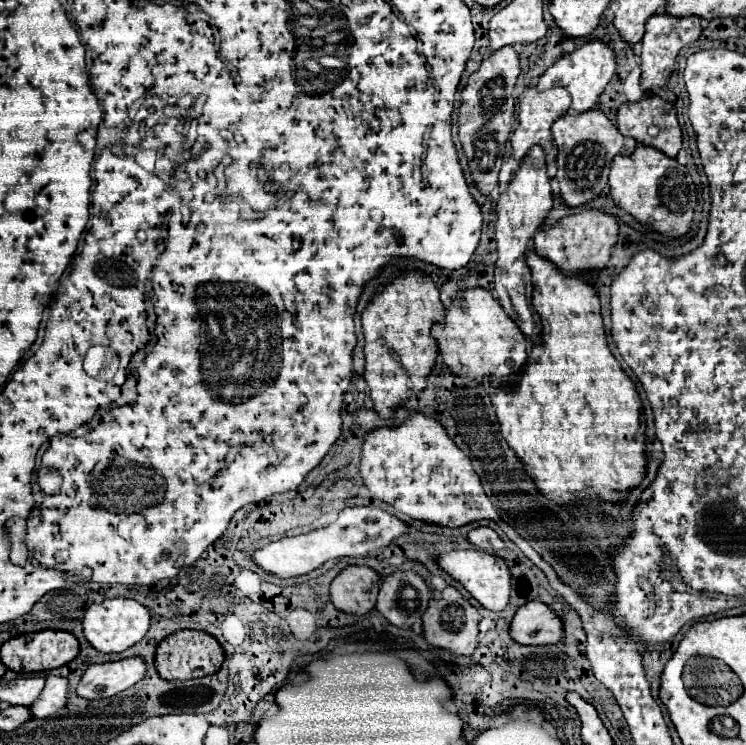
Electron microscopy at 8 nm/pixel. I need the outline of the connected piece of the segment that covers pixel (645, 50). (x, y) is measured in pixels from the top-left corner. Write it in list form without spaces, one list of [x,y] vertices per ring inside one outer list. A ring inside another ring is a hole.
[[[655,14],[647,20],[645,24],[645,36],[641,40],[643,48],[641,48],[641,86],[643,92],[649,92],[651,86],[665,86],[669,82],[669,76],[673,72],[675,66],[675,58],[679,54],[679,50],[683,46],[687,46],[689,42],[695,42],[701,36],[701,18],[693,16],[693,24],[695,26],[683,26],[685,20],[675,18],[671,14]],[[679,24],[679,26],[677,26]]]

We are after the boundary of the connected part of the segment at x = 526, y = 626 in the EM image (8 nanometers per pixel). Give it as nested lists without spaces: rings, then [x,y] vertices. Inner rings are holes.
[[[539,600],[527,602],[517,610],[509,632],[519,644],[555,644],[565,634],[561,618]]]

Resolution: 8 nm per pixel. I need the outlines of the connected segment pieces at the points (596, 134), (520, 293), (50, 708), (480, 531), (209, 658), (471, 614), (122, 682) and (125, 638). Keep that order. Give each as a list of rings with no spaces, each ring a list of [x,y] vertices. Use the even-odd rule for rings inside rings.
[[[567,112],[553,122],[553,138],[559,148],[557,154],[557,180],[561,184],[561,196],[567,206],[581,206],[591,198],[607,190],[609,166],[615,154],[631,154],[637,146],[635,140],[623,136],[617,126],[601,112]]]
[[[533,146],[529,154],[521,160],[519,168],[507,182],[503,194],[497,200],[497,222],[495,222],[495,240],[497,240],[497,262],[495,262],[495,292],[501,302],[505,302],[505,310],[511,314],[511,306],[515,312],[515,322],[519,324],[521,332],[533,340],[539,340],[541,332],[535,330],[533,320],[533,306],[531,306],[531,268],[525,262],[525,252],[533,250],[531,236],[541,226],[543,218],[553,206],[547,166],[545,166],[545,152],[541,146]]]
[[[47,676],[47,684],[45,684],[39,700],[35,700],[35,704],[31,704],[33,718],[47,718],[47,716],[55,714],[59,708],[63,708],[67,704],[67,692],[69,692],[67,678]]]
[[[479,526],[479,528],[473,528],[469,534],[467,534],[469,542],[473,546],[477,546],[479,550],[485,550],[485,552],[491,552],[491,550],[501,550],[505,548],[503,540],[499,538],[499,534],[489,528],[489,526]]]
[[[179,630],[175,634],[169,634],[157,646],[155,666],[165,680],[183,680],[183,678],[201,678],[217,672],[223,660],[225,660],[225,652],[211,634],[201,630]]]
[[[447,586],[441,592],[441,596],[433,598],[431,604],[427,606],[423,614],[423,634],[425,634],[425,640],[437,648],[445,648],[455,654],[473,652],[477,648],[479,620],[481,620],[479,610],[467,598],[463,598],[463,594],[457,588]]]
[[[129,656],[113,662],[103,662],[103,664],[91,664],[77,686],[77,694],[87,700],[109,698],[137,684],[145,674],[147,674],[147,668],[141,656]]]
[[[109,598],[109,600],[103,600],[101,604],[93,604],[89,606],[83,618],[85,638],[91,642],[93,648],[105,654],[123,652],[129,646],[137,644],[147,634],[149,624],[151,624],[149,608],[137,600],[127,600],[127,598]]]

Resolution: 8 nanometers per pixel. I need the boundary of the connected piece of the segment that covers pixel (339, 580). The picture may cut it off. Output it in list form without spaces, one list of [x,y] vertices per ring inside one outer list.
[[[347,566],[331,582],[331,602],[337,610],[365,614],[375,606],[379,580],[369,566]]]

